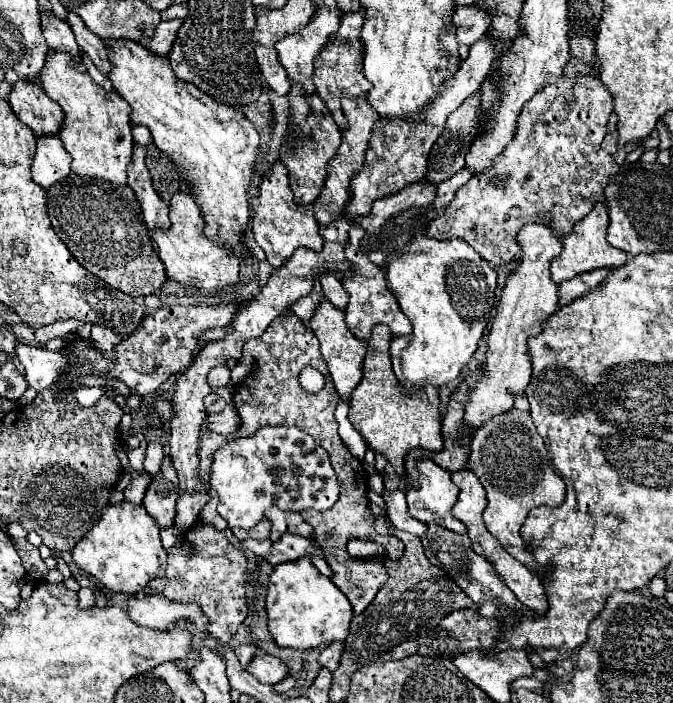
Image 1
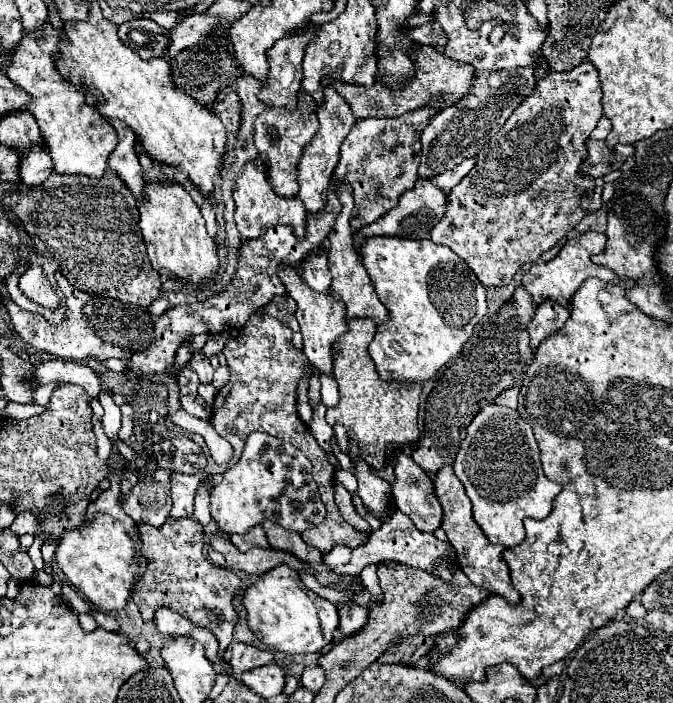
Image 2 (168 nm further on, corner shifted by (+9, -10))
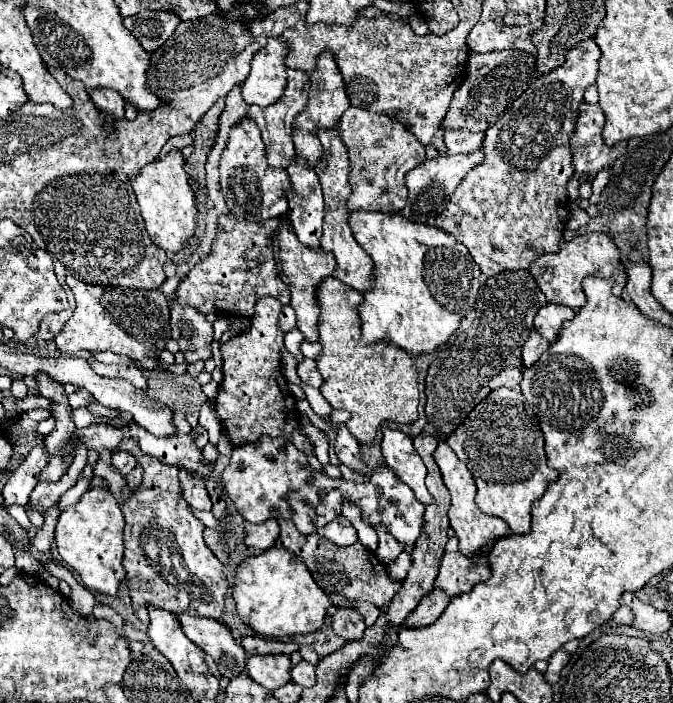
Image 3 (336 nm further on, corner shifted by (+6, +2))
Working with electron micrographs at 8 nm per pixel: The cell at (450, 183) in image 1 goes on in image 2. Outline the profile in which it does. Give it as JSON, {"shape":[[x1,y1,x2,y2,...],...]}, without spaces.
{"shape":[[467,158,463,164,459,164,455,170,449,170,449,172,443,172,443,174,439,174,439,176,435,176,435,184,439,186,439,190,443,190,445,194,449,194,451,192,451,188,455,186,455,184,459,184,461,180,463,180,463,176,473,168,473,164,475,164,475,158]]}

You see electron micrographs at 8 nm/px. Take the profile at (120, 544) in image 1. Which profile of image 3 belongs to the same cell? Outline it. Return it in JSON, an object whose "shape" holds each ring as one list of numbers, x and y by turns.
{"shape":[[90,488,82,494,82,498,60,512,54,540,58,554,62,560,82,578,82,584,92,592,104,592,114,596,118,592,120,582,126,578,122,568,122,540,124,516,116,502,116,498,104,488]]}

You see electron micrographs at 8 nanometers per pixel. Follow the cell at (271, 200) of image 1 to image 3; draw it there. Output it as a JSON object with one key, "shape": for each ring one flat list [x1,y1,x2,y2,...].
{"shape":[[248,116,240,118,228,136,228,144,220,156,220,188,224,192,228,210,246,220,264,222,268,218,282,216,288,210,286,192,290,190,290,180,284,168,272,168,266,160,264,142,260,130]]}

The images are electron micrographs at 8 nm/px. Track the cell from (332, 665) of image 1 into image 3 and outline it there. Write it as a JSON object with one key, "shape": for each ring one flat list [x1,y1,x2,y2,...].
{"shape":[[302,660,300,664,296,664,292,668,292,682,300,684,300,686,314,686,316,684,316,674,314,674,314,666,308,664,306,660]]}

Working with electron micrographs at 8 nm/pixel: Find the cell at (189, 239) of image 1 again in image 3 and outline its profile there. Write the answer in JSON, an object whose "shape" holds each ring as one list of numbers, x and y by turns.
{"shape":[[170,150,166,156,160,156,140,168,136,176,130,176,132,190,136,194,146,230,152,238,152,242,166,252,180,252,186,242,192,238,196,228,196,196,194,190,188,184,186,172,184,172,184,158,180,150]]}

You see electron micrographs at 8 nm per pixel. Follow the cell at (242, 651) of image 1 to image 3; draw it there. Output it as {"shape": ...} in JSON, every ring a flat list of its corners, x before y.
{"shape":[[246,636,242,638,240,644,248,654,292,654,298,650,298,644,260,638,260,636]]}

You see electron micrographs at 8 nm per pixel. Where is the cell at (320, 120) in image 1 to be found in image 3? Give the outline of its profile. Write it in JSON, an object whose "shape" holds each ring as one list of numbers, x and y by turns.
{"shape":[[286,70,288,72,288,82,286,82,286,92,282,94,282,98,266,108,260,108,260,106,250,106,248,108,248,118,254,118,258,128,260,128,260,134,262,134,262,140,266,144,266,156,268,156,268,162,274,166,274,168,286,168,286,164,292,162,294,158,294,142,292,142,292,122,294,118,304,110,306,106,306,100,308,100,308,90,310,90,310,82,308,82,308,74,302,72,302,70]]}

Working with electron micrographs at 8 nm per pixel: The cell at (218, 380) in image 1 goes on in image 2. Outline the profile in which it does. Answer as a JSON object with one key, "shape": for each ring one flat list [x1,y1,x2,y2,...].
{"shape":[[195,352,193,358,191,358,191,370,197,372,201,384,211,384,211,382,213,382,213,372,215,372,215,370,213,370,213,366,209,364,209,360,205,360,199,352]]}

